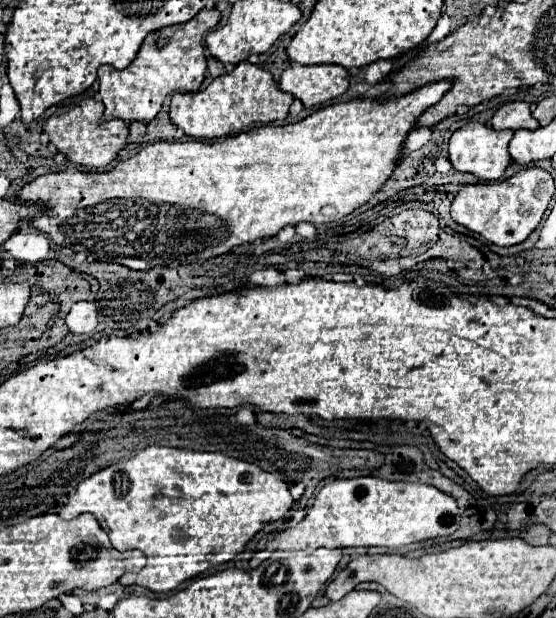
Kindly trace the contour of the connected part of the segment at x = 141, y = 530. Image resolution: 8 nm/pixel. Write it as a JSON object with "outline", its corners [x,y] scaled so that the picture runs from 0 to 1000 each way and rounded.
{"outline":[[[261,723],[243,739],[203,749],[146,778],[106,833],[113,840],[131,840],[142,830],[167,830],[210,892],[250,888],[264,901],[264,914],[250,927],[225,927],[214,943],[257,947],[279,960],[300,960],[376,917],[415,908],[437,892],[469,850],[513,837],[523,817],[527,804],[516,782],[498,775],[491,765],[473,762],[459,749],[419,743],[401,733]]]}

